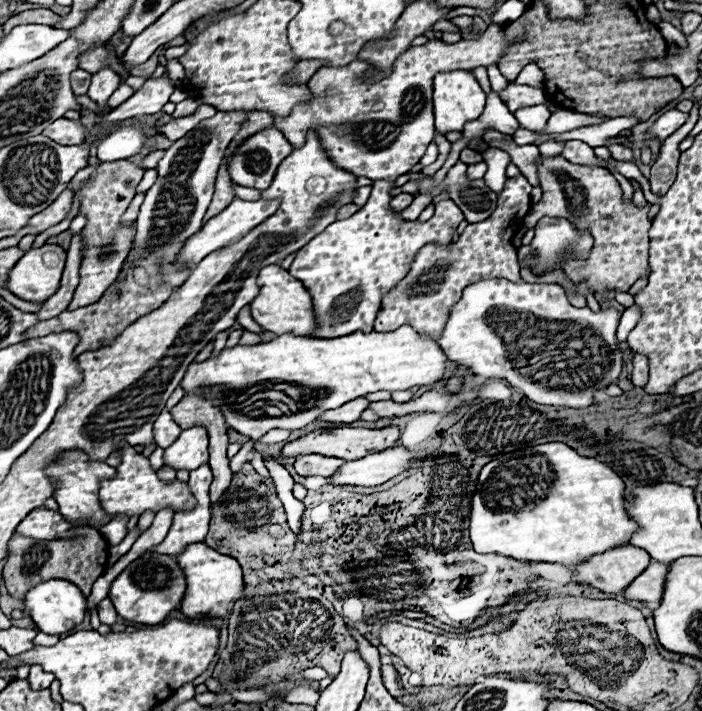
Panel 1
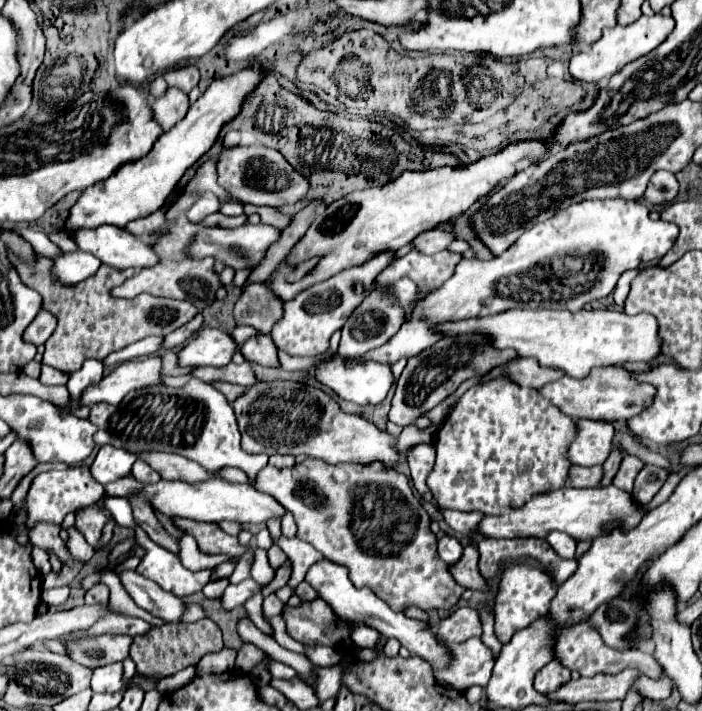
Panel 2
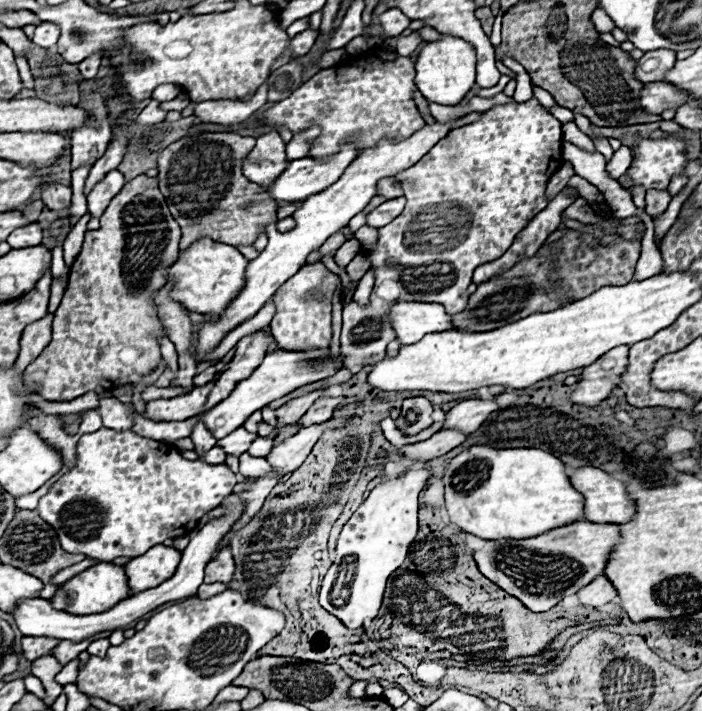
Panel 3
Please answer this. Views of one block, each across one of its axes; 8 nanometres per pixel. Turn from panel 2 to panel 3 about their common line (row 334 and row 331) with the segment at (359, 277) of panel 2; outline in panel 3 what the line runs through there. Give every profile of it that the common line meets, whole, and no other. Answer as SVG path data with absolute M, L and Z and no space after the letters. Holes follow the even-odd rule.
M322 262L316 264L306 264L298 270L296 276L286 280L280 290L276 292L274 304L276 304L276 316L270 322L270 330L274 340L278 342L280 348L294 348L294 350L328 350L330 338L332 338L332 298L336 296L336 290L340 288L338 276L330 272ZM320 288L324 300L316 300L310 292Z

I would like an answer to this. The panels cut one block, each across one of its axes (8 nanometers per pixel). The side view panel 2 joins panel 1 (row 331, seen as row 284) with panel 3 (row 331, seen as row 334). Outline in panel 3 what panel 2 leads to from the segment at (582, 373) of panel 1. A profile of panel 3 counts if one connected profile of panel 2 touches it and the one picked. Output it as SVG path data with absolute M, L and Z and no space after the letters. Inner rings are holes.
M396 302L392 304L388 318L400 344L414 344L416 340L420 340L420 336L426 336L428 332L442 332L444 328L452 328L450 316L446 314L444 306L432 302Z

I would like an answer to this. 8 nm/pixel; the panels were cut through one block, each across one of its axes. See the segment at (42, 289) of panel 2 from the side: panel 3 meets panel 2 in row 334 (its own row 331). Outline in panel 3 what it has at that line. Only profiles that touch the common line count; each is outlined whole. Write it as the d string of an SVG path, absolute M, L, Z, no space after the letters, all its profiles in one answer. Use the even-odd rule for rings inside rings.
M142 174L124 184L120 194L112 198L110 206L102 214L100 230L86 232L82 250L70 268L64 298L52 320L52 340L24 370L24 384L36 388L36 394L42 400L68 402L96 386L112 390L151 374L160 362L160 346L150 334L162 332L166 336L166 330L156 316L156 306L152 304L150 294L164 286L166 270L178 256L178 240L180 226L172 218L166 200L158 190L158 180Z

